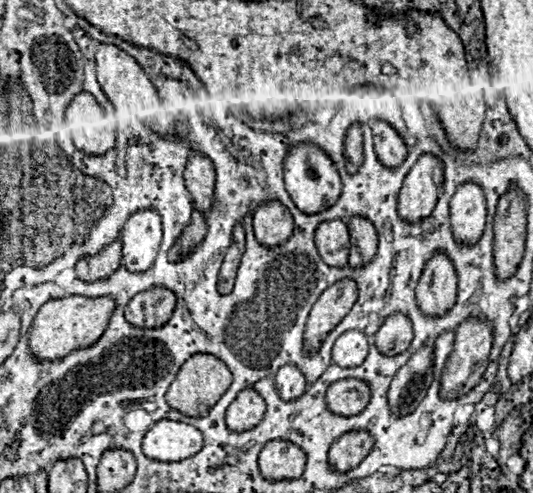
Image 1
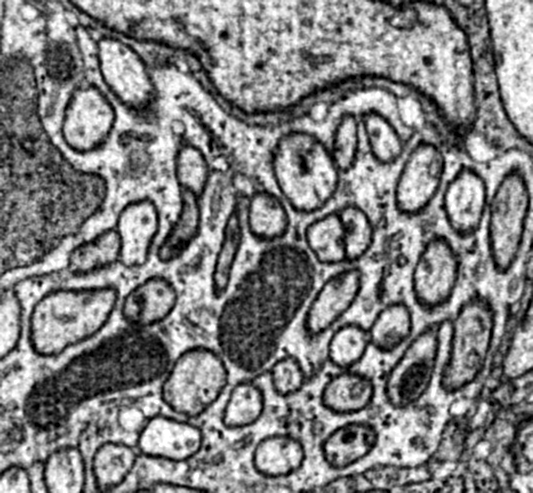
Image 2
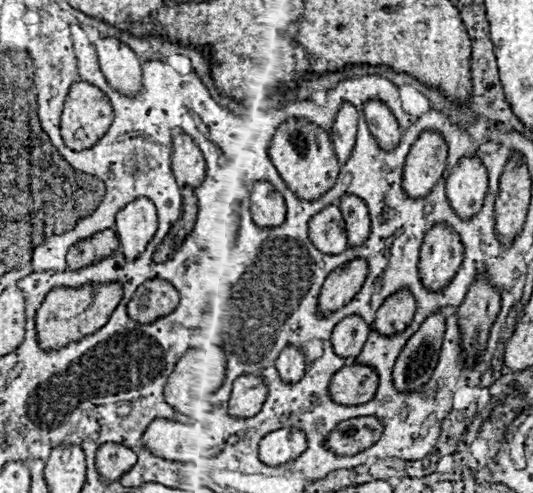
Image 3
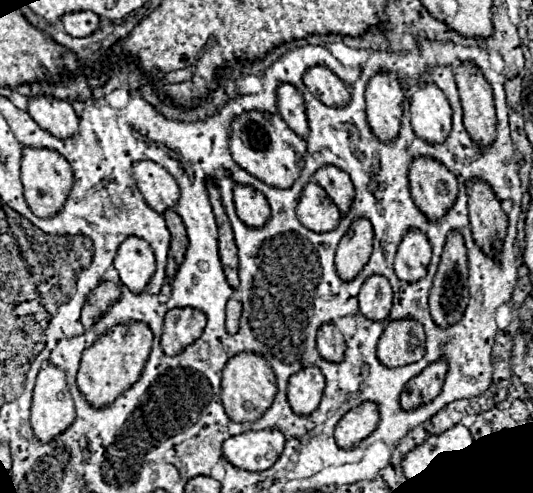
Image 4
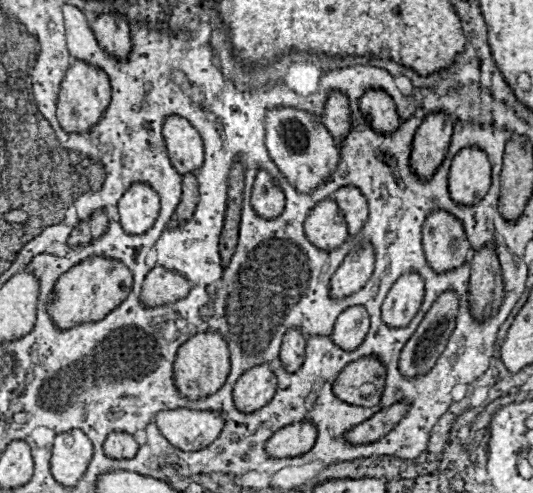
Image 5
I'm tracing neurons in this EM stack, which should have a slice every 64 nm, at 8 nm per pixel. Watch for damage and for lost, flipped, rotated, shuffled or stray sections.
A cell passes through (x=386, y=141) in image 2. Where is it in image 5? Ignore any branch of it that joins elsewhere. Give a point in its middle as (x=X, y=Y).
(x=378, y=107)

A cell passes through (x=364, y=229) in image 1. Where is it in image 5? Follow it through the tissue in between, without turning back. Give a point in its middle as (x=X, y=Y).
(x=352, y=202)

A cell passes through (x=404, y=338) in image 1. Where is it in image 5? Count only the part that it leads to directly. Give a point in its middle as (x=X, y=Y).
(x=404, y=302)

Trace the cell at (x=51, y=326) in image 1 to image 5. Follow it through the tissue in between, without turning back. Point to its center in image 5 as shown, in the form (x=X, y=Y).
(x=87, y=293)

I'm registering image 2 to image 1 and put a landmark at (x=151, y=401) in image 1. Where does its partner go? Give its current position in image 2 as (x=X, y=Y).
(x=146, y=402)

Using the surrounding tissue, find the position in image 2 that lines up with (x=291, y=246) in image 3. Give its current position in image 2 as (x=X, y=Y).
(x=290, y=250)

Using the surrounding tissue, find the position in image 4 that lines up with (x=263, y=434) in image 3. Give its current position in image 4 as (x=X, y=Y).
(x=332, y=427)

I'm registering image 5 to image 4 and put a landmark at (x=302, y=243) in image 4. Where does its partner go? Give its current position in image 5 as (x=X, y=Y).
(x=301, y=256)

